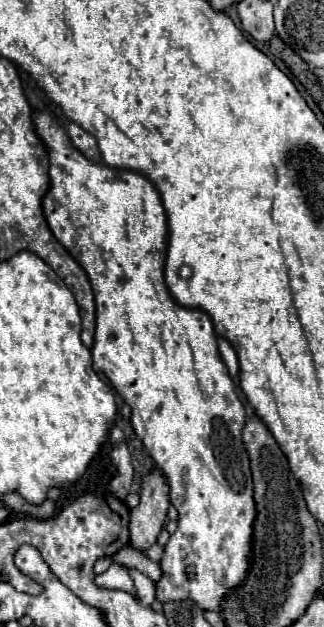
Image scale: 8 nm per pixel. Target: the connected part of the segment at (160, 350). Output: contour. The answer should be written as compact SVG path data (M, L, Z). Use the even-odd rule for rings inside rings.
M34 113L32 119L34 119L34 125L36 125L36 133L46 143L48 153L50 153L50 181L52 183L50 183L50 189L48 189L48 193L44 197L44 203L42 203L46 221L48 221L54 237L70 251L70 255L88 273L88 279L92 283L94 297L96 297L96 333L94 333L94 347L92 347L94 371L102 371L110 379L114 389L120 393L120 397L132 407L132 427L134 427L136 435L142 439L142 443L148 449L150 457L154 459L156 467L160 467L164 471L164 475L168 477L170 503L178 509L178 515L180 515L176 533L170 535L168 543L164 545L164 555L160 559L162 577L156 581L156 599L162 601L162 603L168 603L168 601L184 601L184 597L192 597L192 601L196 601L196 605L200 605L202 609L218 611L220 601L232 591L232 587L240 585L246 579L246 573L250 569L250 539L252 539L252 523L254 523L254 517L256 517L256 507L254 507L254 499L252 499L254 491L252 491L248 453L244 451L244 443L242 443L242 429L244 429L244 421L246 421L246 411L244 411L242 401L236 395L236 387L234 387L234 383L228 375L228 369L226 369L224 361L220 359L214 325L212 325L210 317L204 311L180 307L172 299L172 295L168 293L168 287L164 283L166 213L164 213L164 207L162 207L162 201L160 201L160 195L158 195L156 187L136 171L114 169L114 167L96 165L96 163L88 161L78 149L72 147L66 133L62 131L62 127L56 123L56 119L50 113ZM190 565L194 567L194 577L186 575L186 567L190 567Z

